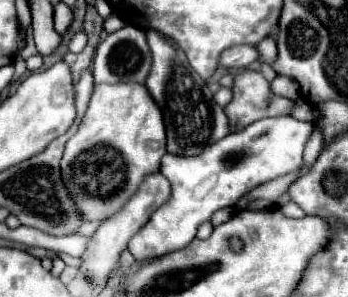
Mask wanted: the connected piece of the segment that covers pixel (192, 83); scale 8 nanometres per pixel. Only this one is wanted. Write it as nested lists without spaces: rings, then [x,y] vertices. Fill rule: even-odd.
[[[153,29],[147,31],[147,43],[153,53],[153,69],[145,87],[163,111],[167,127],[167,151],[177,155],[197,155],[203,149],[193,147],[205,147],[229,135],[229,121],[223,109],[213,101],[213,93],[209,91],[207,83],[197,77],[197,73],[193,73],[185,53],[177,47],[177,43]]]

